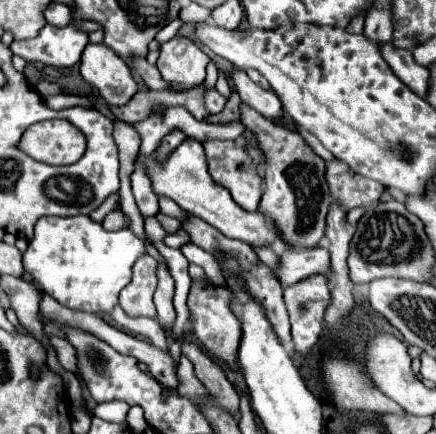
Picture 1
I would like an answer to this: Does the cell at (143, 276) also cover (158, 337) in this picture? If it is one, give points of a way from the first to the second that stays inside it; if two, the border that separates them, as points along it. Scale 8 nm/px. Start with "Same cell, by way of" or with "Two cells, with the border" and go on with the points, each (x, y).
Two cells, with the border (119, 304), (122, 307), (122, 310), (124, 310), (124, 312), (126, 312), (126, 314), (128, 314), (128, 316), (130, 317), (156, 318)

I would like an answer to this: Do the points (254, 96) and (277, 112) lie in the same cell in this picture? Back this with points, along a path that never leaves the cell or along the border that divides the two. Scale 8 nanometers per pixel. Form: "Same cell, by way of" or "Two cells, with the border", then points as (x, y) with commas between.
Same cell, by way of (263, 109)

